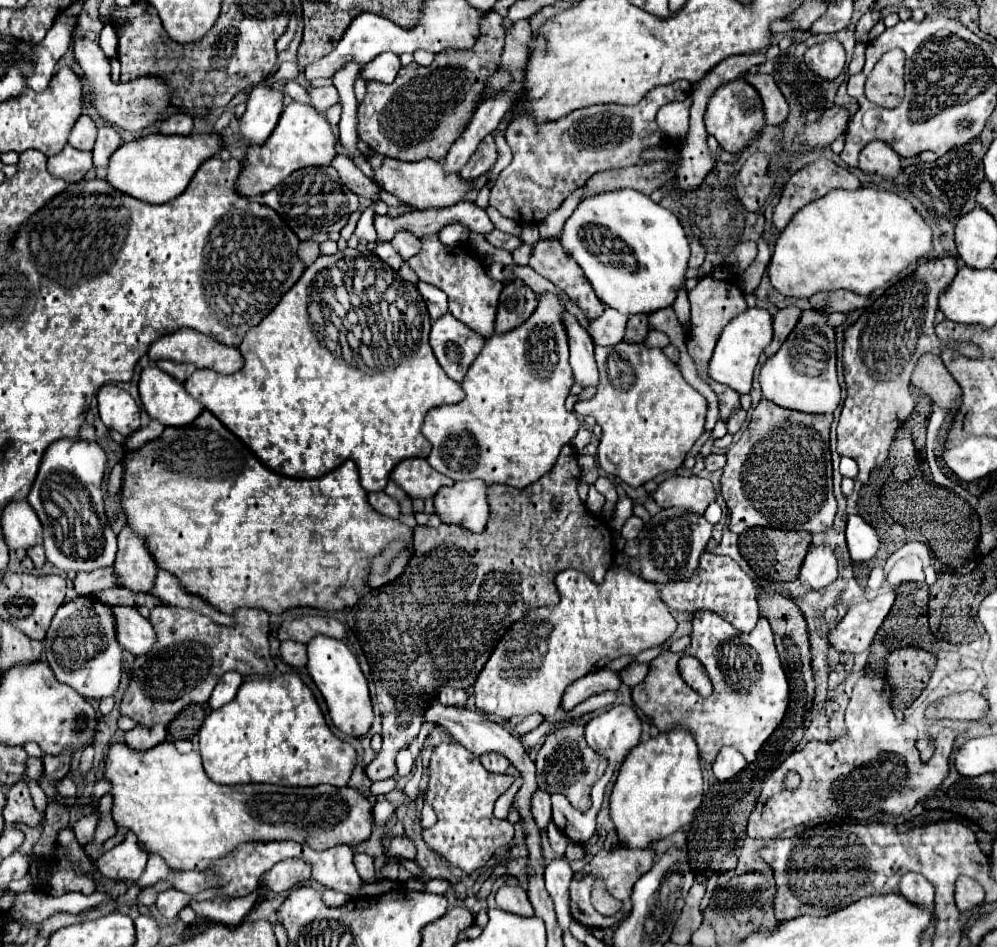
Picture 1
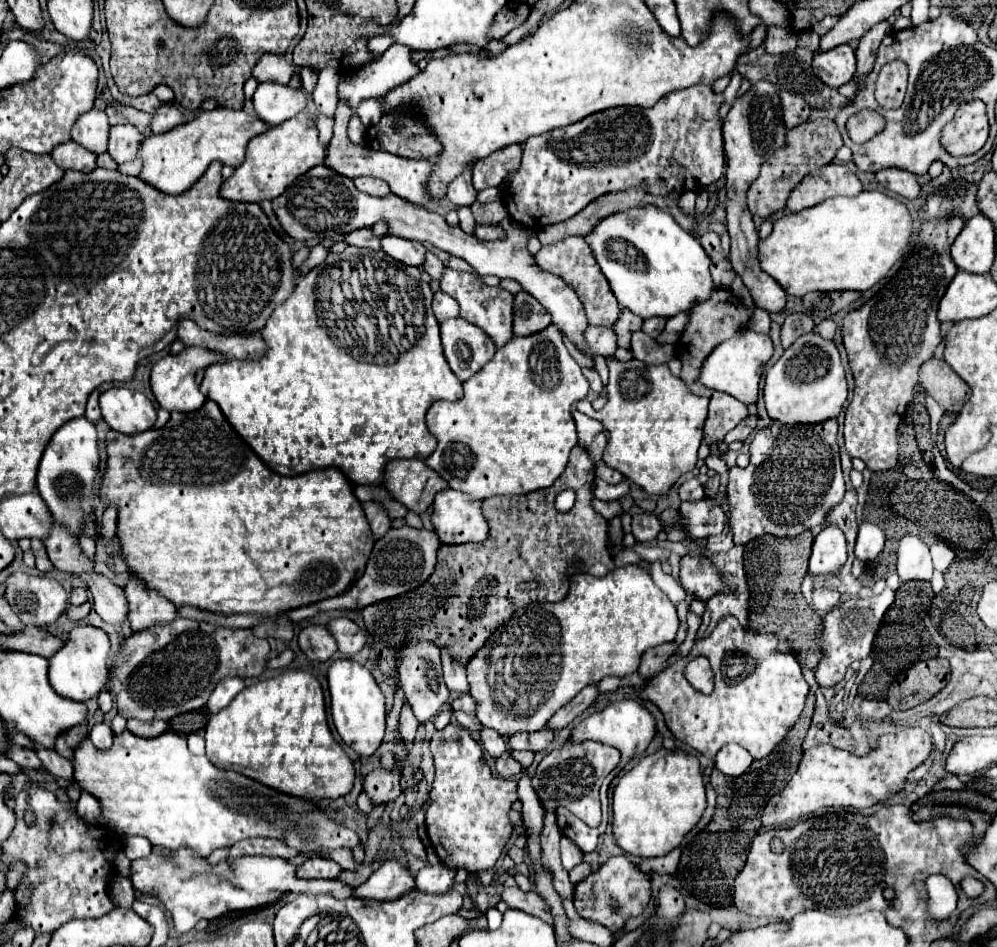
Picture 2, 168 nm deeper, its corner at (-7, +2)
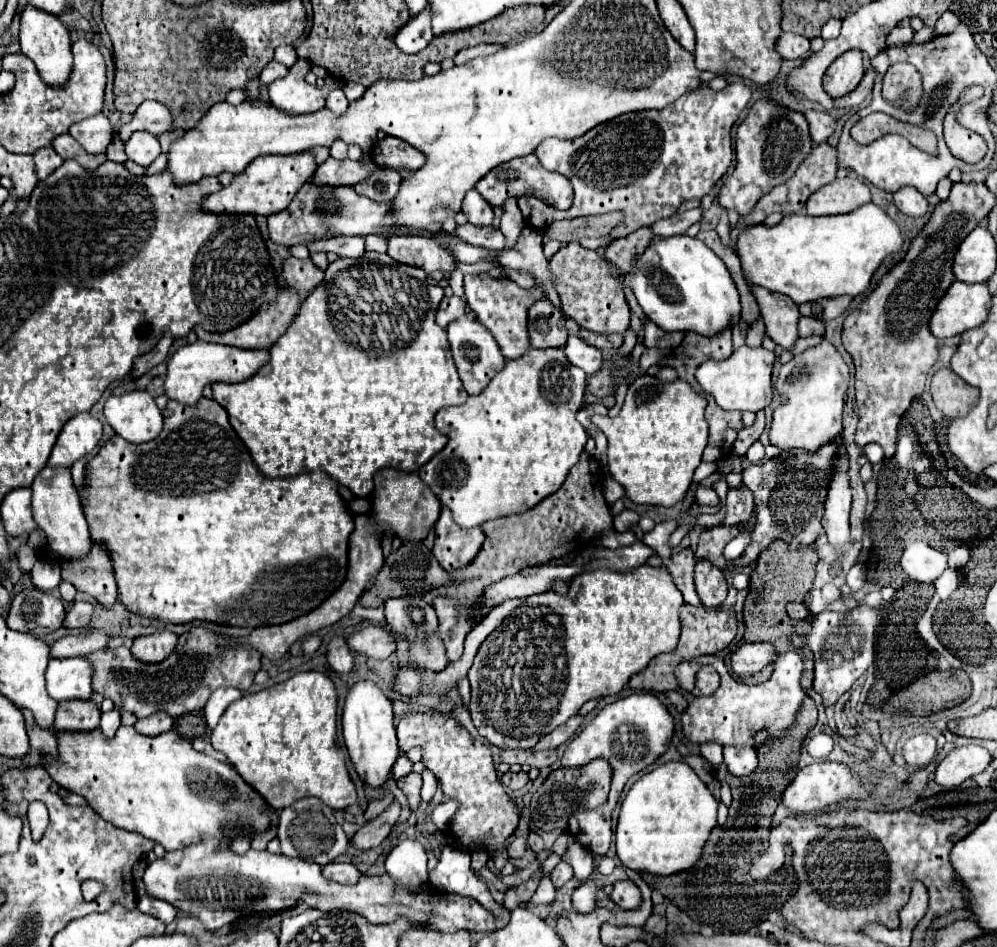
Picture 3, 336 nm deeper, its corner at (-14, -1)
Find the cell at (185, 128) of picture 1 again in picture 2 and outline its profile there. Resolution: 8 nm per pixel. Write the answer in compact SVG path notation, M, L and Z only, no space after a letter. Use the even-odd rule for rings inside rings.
M163 105L155 115L153 115L153 121L151 121L151 129L153 133L165 133L177 125L185 123L185 115L183 111L177 107L177 105Z

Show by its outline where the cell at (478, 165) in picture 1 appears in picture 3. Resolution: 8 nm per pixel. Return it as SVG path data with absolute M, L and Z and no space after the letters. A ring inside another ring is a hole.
M528 154L528 156L522 156L522 158L514 158L510 162L504 162L504 164L496 166L494 170L490 170L476 184L476 190L480 192L480 196L490 206L504 206L508 198L520 198L520 196L540 198L540 200L548 202L550 206L556 206L558 210L568 210L568 206L572 206L572 184L568 182L568 178L564 178L562 174L544 170L540 166L540 160L534 154Z

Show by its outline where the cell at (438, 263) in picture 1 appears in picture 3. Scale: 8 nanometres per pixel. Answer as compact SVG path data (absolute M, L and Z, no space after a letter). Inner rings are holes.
M466 274L464 276L464 290L466 290L466 302L476 314L476 318L492 332L496 338L502 354L506 360L514 360L524 356L530 350L530 338L528 338L528 308L544 298L544 292L534 288L520 288L512 280L496 280L490 274Z

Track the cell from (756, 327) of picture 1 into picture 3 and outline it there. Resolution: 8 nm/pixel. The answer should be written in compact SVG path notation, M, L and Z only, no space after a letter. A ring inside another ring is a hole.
M742 346L728 360L708 360L698 366L696 380L704 388L704 392L712 394L716 404L724 410L764 410L772 402L772 364L774 352L766 348L748 348Z

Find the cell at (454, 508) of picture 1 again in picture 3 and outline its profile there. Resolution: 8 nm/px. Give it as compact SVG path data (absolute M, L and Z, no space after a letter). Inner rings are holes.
M442 508L442 514L434 526L434 548L432 556L440 562L446 572L460 570L476 558L484 542L482 528L460 528L452 522L452 514Z

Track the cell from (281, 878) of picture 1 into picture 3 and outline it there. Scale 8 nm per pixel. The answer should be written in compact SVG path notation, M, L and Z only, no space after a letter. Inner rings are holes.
M332 862L324 866L324 876L328 880L340 882L340 884L356 884L360 880L360 870L354 864L344 864L344 862Z

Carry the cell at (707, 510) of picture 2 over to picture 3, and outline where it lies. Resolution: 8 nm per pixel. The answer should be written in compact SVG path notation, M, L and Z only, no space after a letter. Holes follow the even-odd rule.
M738 486L738 488L728 488L728 496L726 496L726 526L734 526L734 524L744 524L750 514L754 510L754 502L752 502L752 494L746 486Z

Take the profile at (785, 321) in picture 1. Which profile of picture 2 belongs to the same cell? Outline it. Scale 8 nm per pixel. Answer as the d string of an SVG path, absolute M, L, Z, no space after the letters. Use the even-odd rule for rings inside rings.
M791 313L787 315L783 327L781 327L781 345L783 349L787 349L799 335L809 333L813 329L813 319L805 313Z

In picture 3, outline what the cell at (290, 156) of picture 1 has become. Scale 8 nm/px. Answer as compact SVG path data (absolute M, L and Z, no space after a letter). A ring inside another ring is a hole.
M312 152L292 154L292 156L258 156L254 158L240 176L220 188L218 192L210 194L202 202L202 210L212 214L252 214L252 216L272 216L280 210L286 210L288 202L296 196L304 182L310 182L316 172L316 162Z

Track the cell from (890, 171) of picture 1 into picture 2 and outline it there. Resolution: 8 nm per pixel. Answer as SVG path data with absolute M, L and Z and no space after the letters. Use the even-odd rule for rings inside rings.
M887 167L883 171L877 171L875 173L877 181L893 191L893 193L899 193L907 199L915 199L919 195L919 183L917 183L917 177L905 169L899 169L899 167Z

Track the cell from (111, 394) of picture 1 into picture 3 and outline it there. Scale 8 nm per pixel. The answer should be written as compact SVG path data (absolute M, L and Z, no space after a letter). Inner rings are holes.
M146 390L110 396L104 406L104 416L118 436L134 444L150 442L162 430L162 412Z

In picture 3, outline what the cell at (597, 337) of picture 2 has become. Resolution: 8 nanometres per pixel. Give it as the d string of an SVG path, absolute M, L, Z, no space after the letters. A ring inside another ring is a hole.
M578 336L568 338L564 354L566 354L568 362L572 362L572 366L582 368L588 376L596 374L600 370L600 366L602 366L602 350L598 350L594 346L588 346Z

